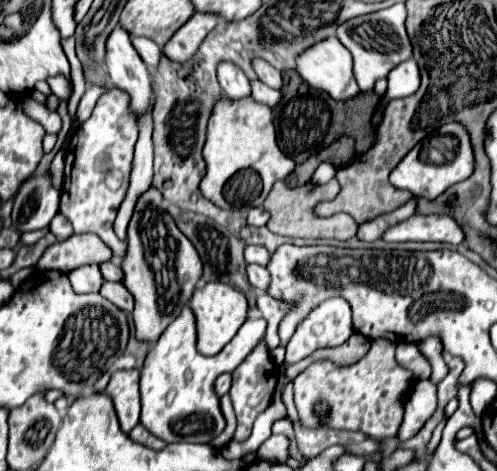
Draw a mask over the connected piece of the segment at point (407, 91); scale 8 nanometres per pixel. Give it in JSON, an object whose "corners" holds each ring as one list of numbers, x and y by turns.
{"corners":[[411,58,411,60,405,60,403,64,395,66,389,76,389,88,387,88,387,98,393,100,393,98,407,98,411,94,415,94,419,90,419,66,417,62]]}

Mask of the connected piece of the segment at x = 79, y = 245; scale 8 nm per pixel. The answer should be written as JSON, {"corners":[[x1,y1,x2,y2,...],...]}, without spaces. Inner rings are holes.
{"corners":[[73,234,67,240,55,242,39,260,39,270,75,270,87,264,103,264,111,260,111,250,95,234]]}

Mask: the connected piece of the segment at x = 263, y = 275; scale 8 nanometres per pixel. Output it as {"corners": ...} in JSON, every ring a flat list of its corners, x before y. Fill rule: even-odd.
{"corners":[[249,268,247,276,249,276,249,282,251,282,253,288,259,288,259,290,267,292,267,288,269,288,269,280,271,280,267,268]]}

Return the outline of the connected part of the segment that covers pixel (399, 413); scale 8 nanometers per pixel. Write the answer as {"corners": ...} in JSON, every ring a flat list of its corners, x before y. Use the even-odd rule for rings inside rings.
{"corners":[[373,340,371,350,353,366,337,368,329,360,321,360,321,362,311,364,303,374,295,378,295,406,299,412,299,424,305,428,325,426,333,430,341,428,341,430,351,430,351,432,363,432,367,434,367,438,373,438,377,442,395,438,399,432,399,424,403,422,405,396,409,394,409,388,413,388,413,384,415,384,415,376,403,366,399,366,395,360,395,344,389,340],[315,404,327,406,329,412,325,414,325,418,319,416,319,412,315,410]]}

